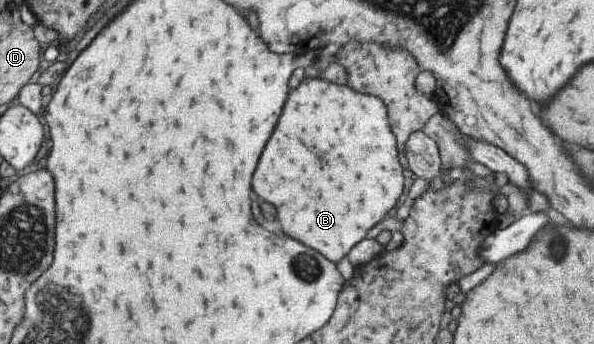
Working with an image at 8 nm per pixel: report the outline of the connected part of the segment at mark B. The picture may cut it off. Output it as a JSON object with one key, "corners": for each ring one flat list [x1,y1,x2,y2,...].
{"corners":[[303,78,285,99,285,105,281,109,277,125,275,125,269,141,265,143,265,147,259,155,259,163,257,163,257,167,253,171,253,179,251,179,251,189,253,189,253,193,257,193,259,199,269,201,269,205,273,205,277,209,279,225,281,225,281,201,283,201,283,205,285,205,283,211,289,213,289,215,283,217,283,231,289,237,293,237,293,239,309,245,311,249,319,251,331,263,335,263,346,255,355,243,361,241,367,231,383,219,389,209,395,207,397,199,401,197,401,189,403,189,403,174,401,174,401,171,397,158,396,139,388,126,384,103,378,97,353,91,349,86,340,82,334,84,325,81,323,78]]}

